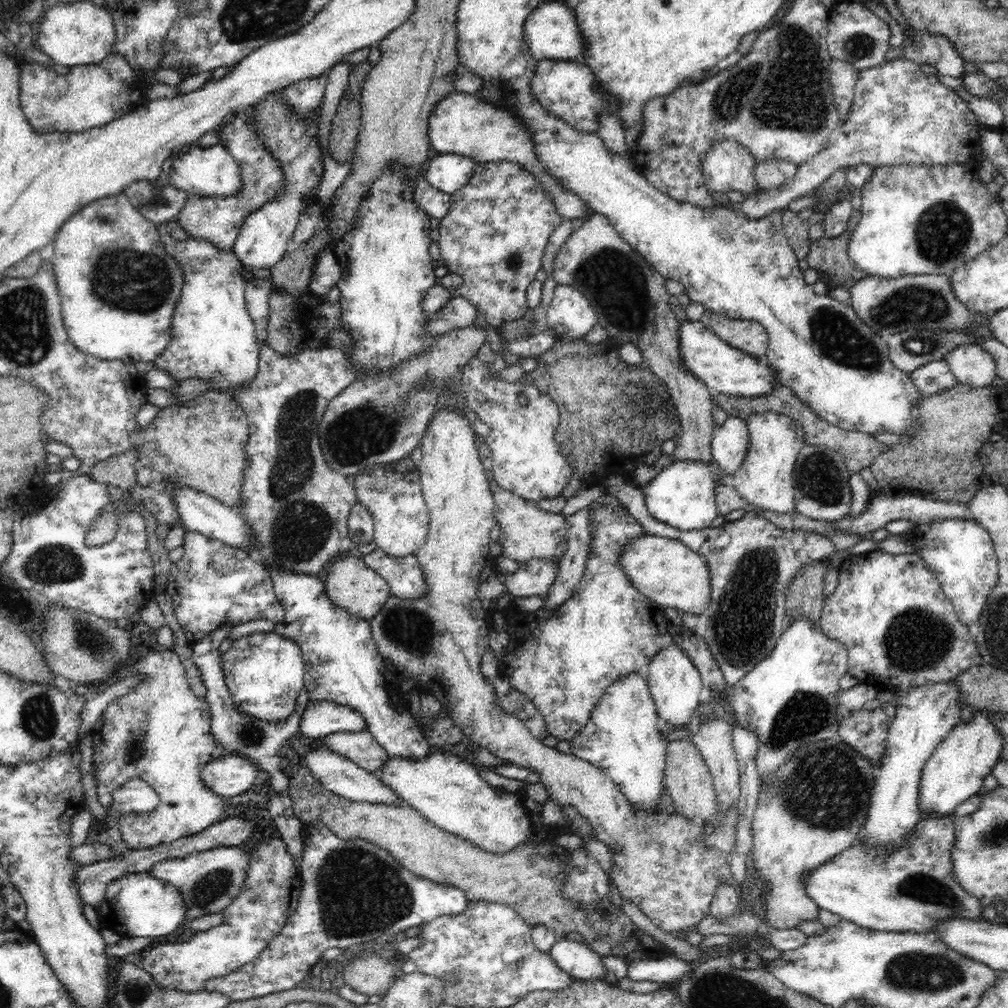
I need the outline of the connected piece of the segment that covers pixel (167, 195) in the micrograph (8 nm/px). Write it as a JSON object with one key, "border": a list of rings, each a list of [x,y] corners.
{"border":[[[137,180],[129,184],[123,193],[132,206],[149,221],[159,225],[171,221],[184,208],[190,194],[164,182],[157,186],[154,181]]]}

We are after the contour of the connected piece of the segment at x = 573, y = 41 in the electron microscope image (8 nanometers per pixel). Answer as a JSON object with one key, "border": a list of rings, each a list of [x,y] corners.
{"border":[[[542,2],[538,8],[534,8],[524,22],[524,41],[528,45],[531,56],[538,62],[542,60],[584,62],[584,50],[586,50],[584,35],[582,35],[578,21],[576,21],[574,11],[566,2]]]}

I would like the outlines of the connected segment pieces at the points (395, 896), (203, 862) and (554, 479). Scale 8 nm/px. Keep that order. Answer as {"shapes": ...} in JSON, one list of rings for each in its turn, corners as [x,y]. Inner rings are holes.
{"shapes":[[[[322,822],[304,825],[307,837],[303,844],[301,871],[303,888],[296,910],[288,917],[282,932],[270,940],[268,946],[250,962],[221,977],[210,977],[203,985],[208,992],[219,992],[230,1000],[242,1001],[262,998],[268,994],[290,990],[302,984],[306,973],[318,967],[322,953],[328,948],[344,951],[353,944],[372,940],[372,934],[388,944],[398,931],[422,926],[438,916],[458,916],[466,910],[468,897],[451,885],[442,885],[423,877],[416,877],[385,851],[364,839],[344,840]]],[[[244,845],[218,846],[160,861],[149,868],[148,874],[180,892],[186,903],[186,920],[182,926],[189,926],[189,922],[201,914],[223,911],[242,892],[244,880],[248,876],[248,857],[249,852],[244,849]]],[[[474,356],[461,370],[456,392],[462,409],[473,410],[490,427],[484,441],[493,454],[490,468],[496,482],[504,490],[529,501],[557,497],[572,478],[572,466],[562,455],[555,436],[560,422],[558,405],[535,386],[520,381],[504,382],[499,374],[495,378],[487,377],[490,367]],[[520,393],[529,400],[527,406],[518,403]]]]}

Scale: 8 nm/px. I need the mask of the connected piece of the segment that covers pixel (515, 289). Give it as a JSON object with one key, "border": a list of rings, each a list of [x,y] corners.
{"border":[[[489,162],[489,163],[477,163],[474,166],[474,172],[468,180],[468,184],[464,184],[460,190],[453,192],[450,196],[450,210],[448,214],[443,216],[436,224],[439,227],[439,247],[441,250],[441,259],[444,259],[445,265],[449,269],[449,273],[456,274],[464,280],[462,286],[457,289],[457,294],[466,298],[476,310],[479,316],[484,319],[488,325],[494,328],[498,328],[506,322],[511,322],[520,318],[527,310],[527,289],[530,284],[536,280],[536,273],[539,269],[542,269],[542,255],[544,247],[553,233],[553,230],[561,223],[562,217],[558,214],[554,201],[546,194],[544,187],[541,186],[539,180],[536,180],[532,174],[527,170],[524,170],[519,164],[515,162]]]}

